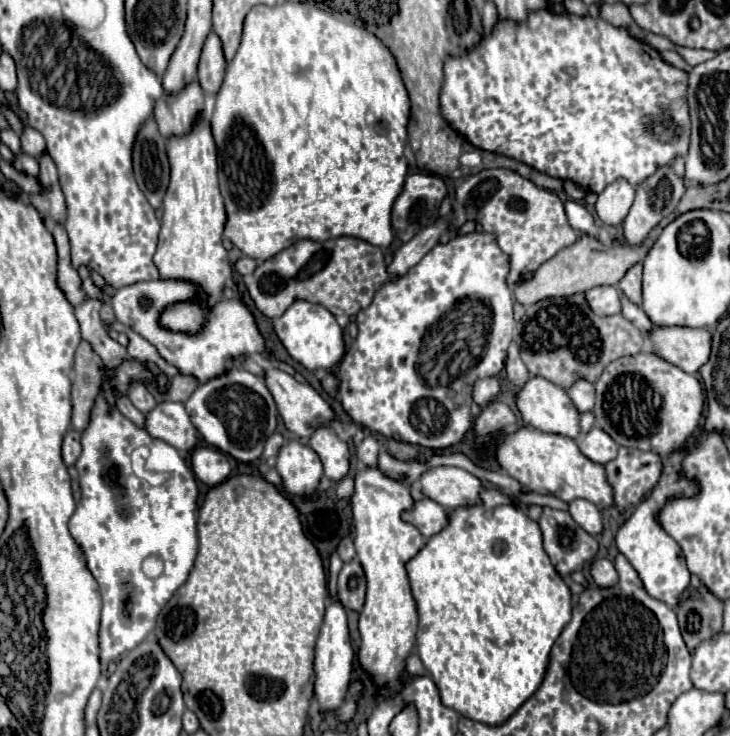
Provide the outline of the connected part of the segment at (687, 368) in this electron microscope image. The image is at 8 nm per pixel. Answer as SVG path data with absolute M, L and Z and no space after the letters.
M653 327L653 337L649 337L653 351L659 357L691 375L695 375L709 361L711 339L713 335L709 329L685 327Z

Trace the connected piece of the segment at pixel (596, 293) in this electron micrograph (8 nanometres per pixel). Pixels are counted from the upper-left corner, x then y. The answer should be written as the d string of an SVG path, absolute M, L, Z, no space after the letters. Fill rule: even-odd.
M595 287L587 291L585 297L599 317L621 313L621 293L615 287Z

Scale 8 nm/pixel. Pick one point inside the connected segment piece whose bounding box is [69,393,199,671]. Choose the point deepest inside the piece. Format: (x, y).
(139, 542)

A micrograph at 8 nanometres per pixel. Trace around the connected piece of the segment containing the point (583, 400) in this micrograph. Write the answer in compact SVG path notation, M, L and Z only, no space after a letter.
M577 379L569 389L567 389L571 401L575 403L575 407L583 413L583 411L591 411L593 403L595 403L595 385L591 381L585 379Z

